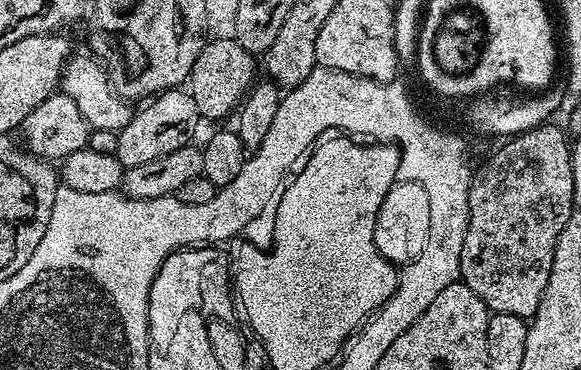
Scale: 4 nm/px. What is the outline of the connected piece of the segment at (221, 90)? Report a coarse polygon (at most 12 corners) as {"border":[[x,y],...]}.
{"border":[[234,37],[205,42],[188,92],[203,120],[233,114],[255,80]]}

